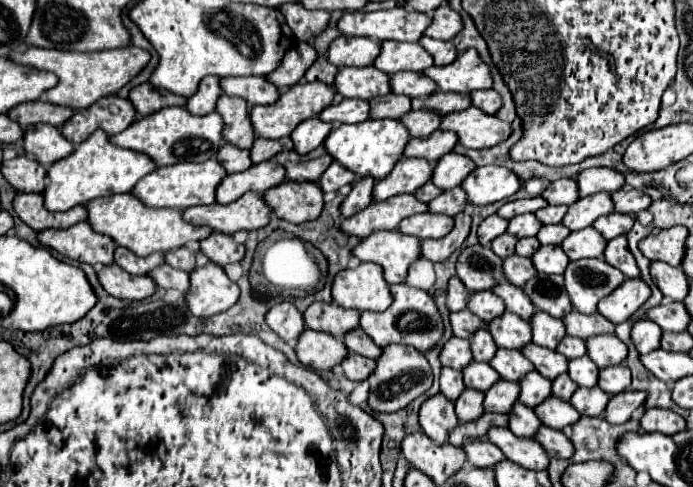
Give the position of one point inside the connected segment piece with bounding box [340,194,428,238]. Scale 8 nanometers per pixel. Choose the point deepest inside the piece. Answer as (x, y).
(386, 215)

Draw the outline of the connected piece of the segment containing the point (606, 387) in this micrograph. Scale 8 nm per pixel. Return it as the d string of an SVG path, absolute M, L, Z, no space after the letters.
M622 362L622 364L616 364L616 366L600 368L598 386L604 392L608 392L610 396L628 390L630 388L630 370L628 370L628 366Z

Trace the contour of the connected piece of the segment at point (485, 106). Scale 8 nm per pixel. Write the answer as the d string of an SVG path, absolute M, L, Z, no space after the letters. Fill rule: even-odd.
M474 90L470 92L472 98L472 106L480 108L486 114L496 114L500 108L500 96L494 90Z

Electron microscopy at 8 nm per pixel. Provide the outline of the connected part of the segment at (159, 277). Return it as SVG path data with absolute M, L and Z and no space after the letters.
M160 264L158 268L154 268L152 272L148 272L148 276L154 280L154 284L158 288L176 288L180 292L186 292L186 288L190 286L190 278L188 278L188 272L182 272L182 270L174 270L170 268L168 264Z

